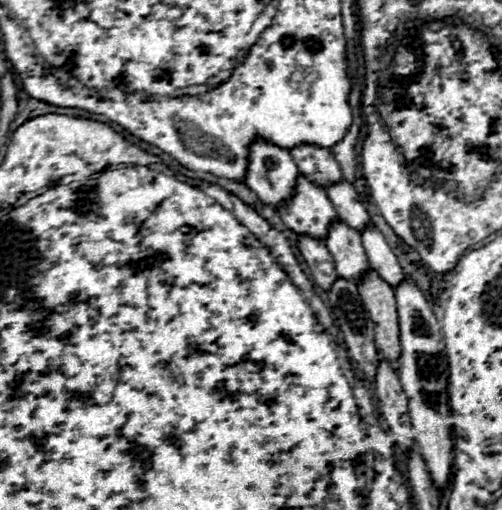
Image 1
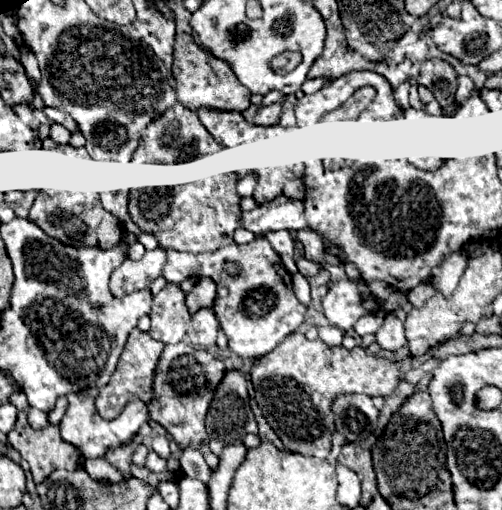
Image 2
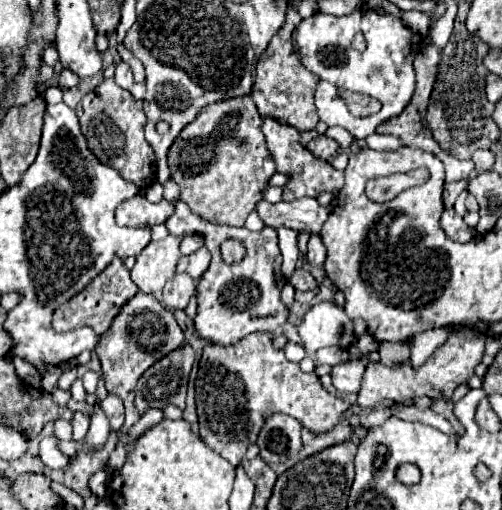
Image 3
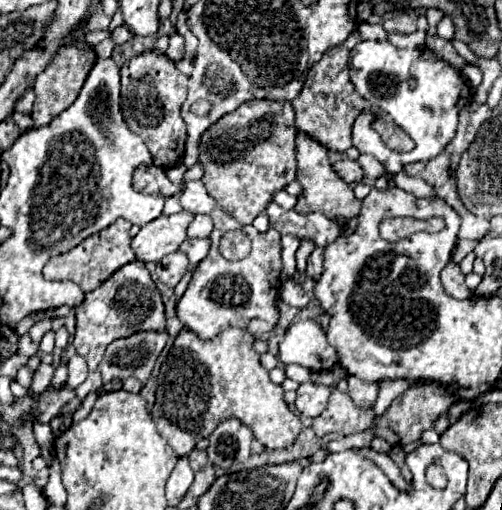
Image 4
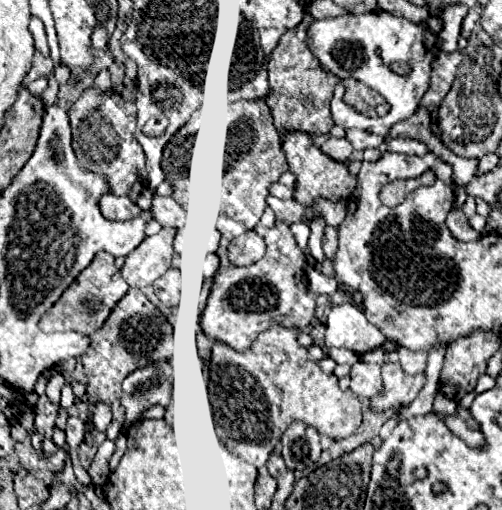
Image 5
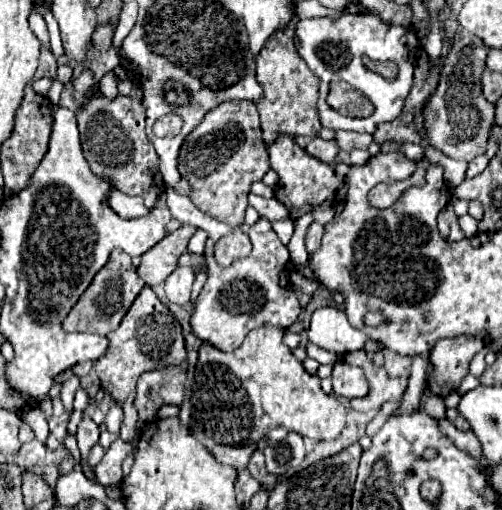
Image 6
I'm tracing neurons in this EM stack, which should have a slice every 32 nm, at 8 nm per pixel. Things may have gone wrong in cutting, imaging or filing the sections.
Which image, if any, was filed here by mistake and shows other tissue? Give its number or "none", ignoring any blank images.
1

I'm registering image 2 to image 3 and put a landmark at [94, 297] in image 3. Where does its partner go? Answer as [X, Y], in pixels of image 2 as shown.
[129, 371]

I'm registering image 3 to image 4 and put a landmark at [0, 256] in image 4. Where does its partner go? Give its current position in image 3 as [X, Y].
[9, 323]

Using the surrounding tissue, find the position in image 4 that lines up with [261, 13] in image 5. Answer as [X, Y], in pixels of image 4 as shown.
[315, 21]

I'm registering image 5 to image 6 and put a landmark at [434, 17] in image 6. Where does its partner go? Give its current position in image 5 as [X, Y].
[452, 17]

